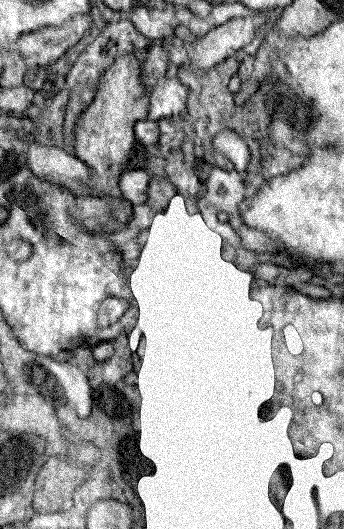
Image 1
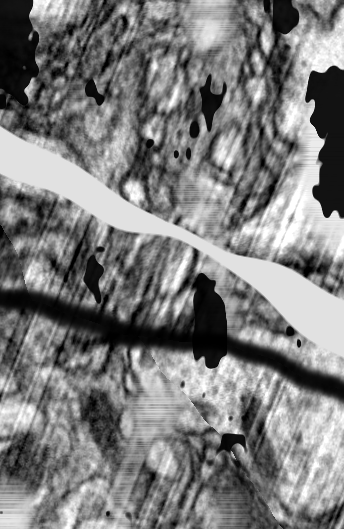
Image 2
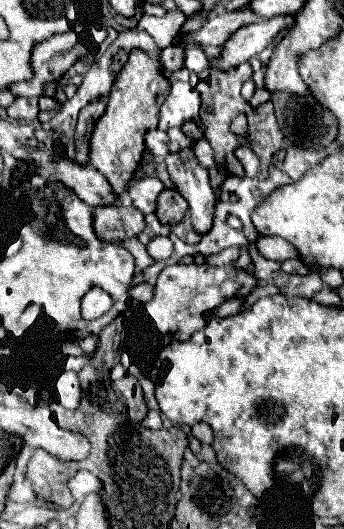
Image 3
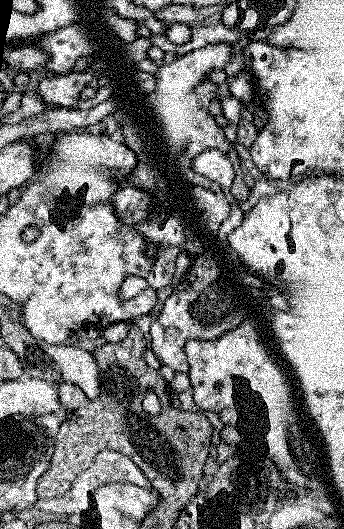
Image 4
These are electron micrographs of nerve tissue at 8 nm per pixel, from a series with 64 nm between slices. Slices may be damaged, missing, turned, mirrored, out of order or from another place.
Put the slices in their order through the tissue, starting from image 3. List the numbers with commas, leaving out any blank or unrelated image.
3, 1, 4, 2

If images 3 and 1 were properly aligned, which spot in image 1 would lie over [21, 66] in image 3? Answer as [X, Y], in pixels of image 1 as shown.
[9, 58]

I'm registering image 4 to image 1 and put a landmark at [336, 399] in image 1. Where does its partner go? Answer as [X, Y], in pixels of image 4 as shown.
[328, 416]

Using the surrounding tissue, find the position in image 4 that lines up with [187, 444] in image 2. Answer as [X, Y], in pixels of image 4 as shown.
[207, 420]

